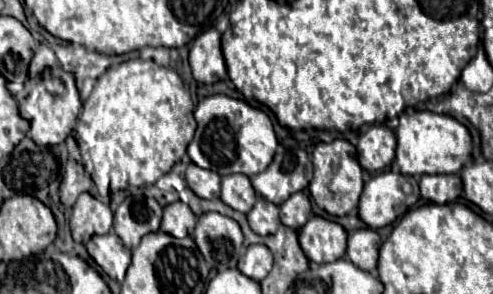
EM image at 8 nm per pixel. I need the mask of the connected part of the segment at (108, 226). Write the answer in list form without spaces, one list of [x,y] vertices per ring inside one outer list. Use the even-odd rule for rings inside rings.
[[[91,194],[78,197],[77,216],[73,214],[69,224],[73,239],[86,243],[94,235],[103,235],[113,228],[113,212],[107,204],[95,200]]]

